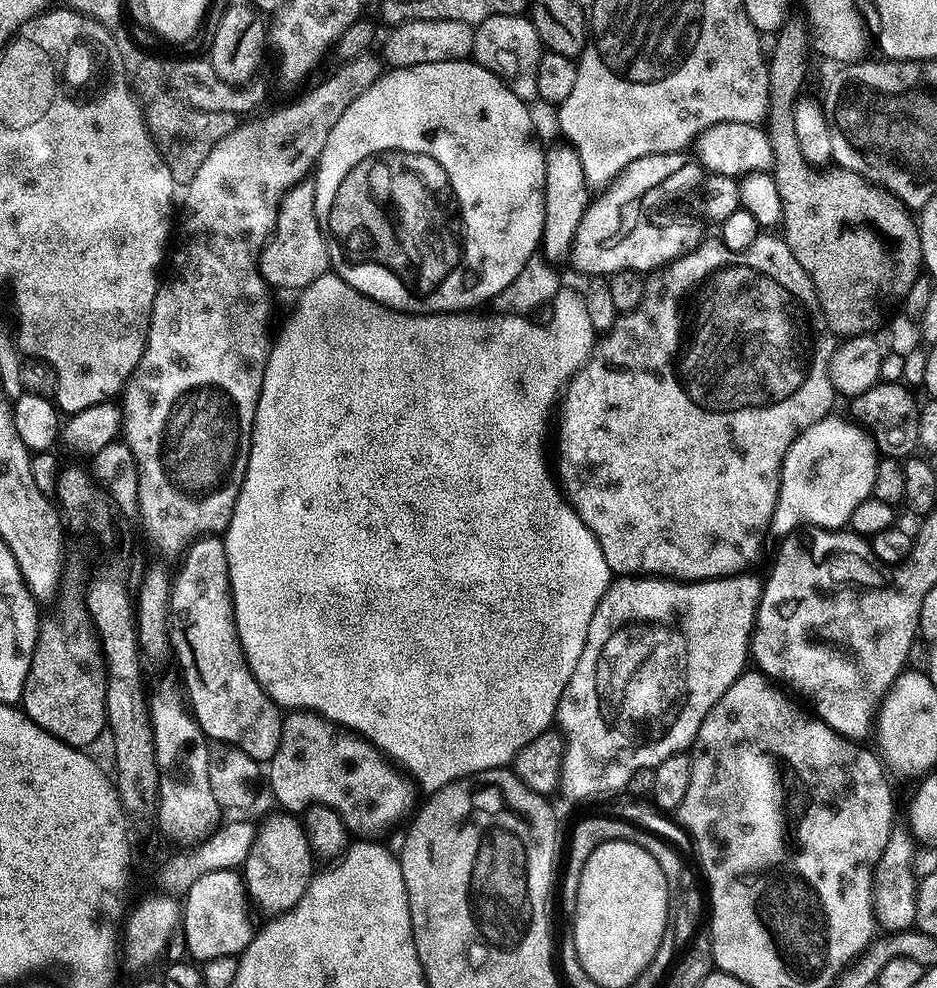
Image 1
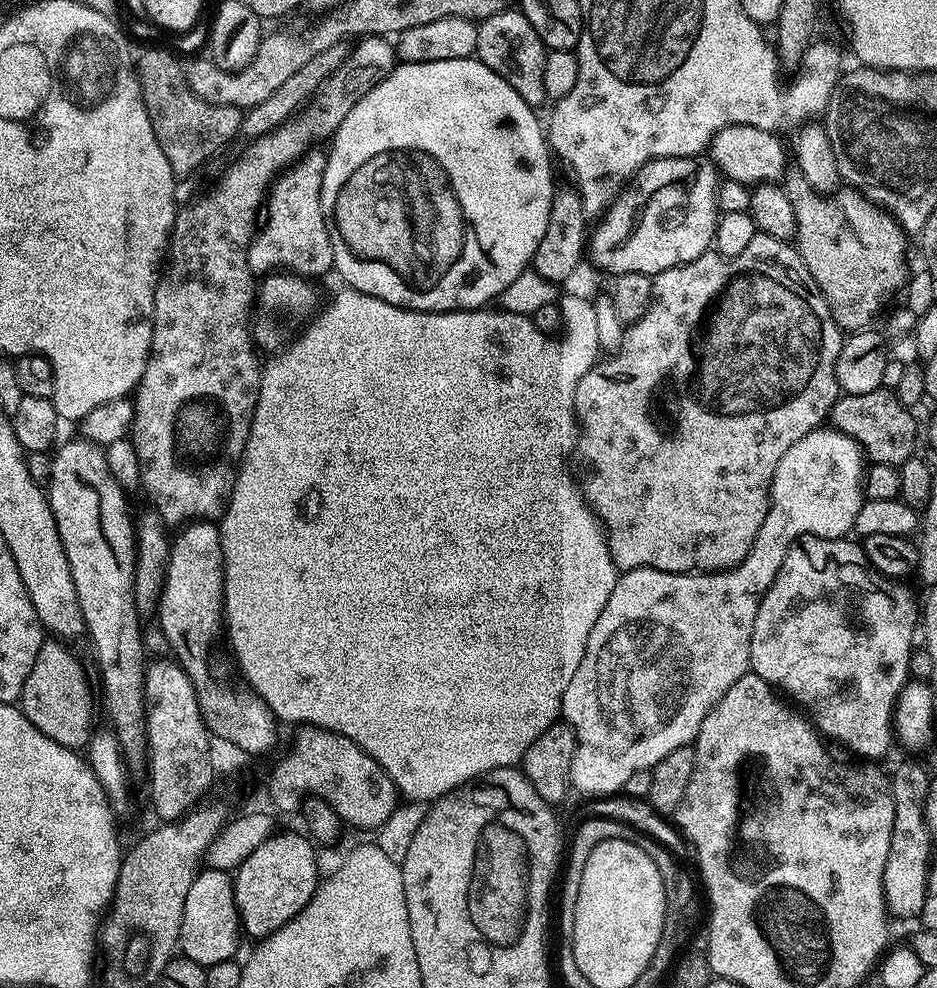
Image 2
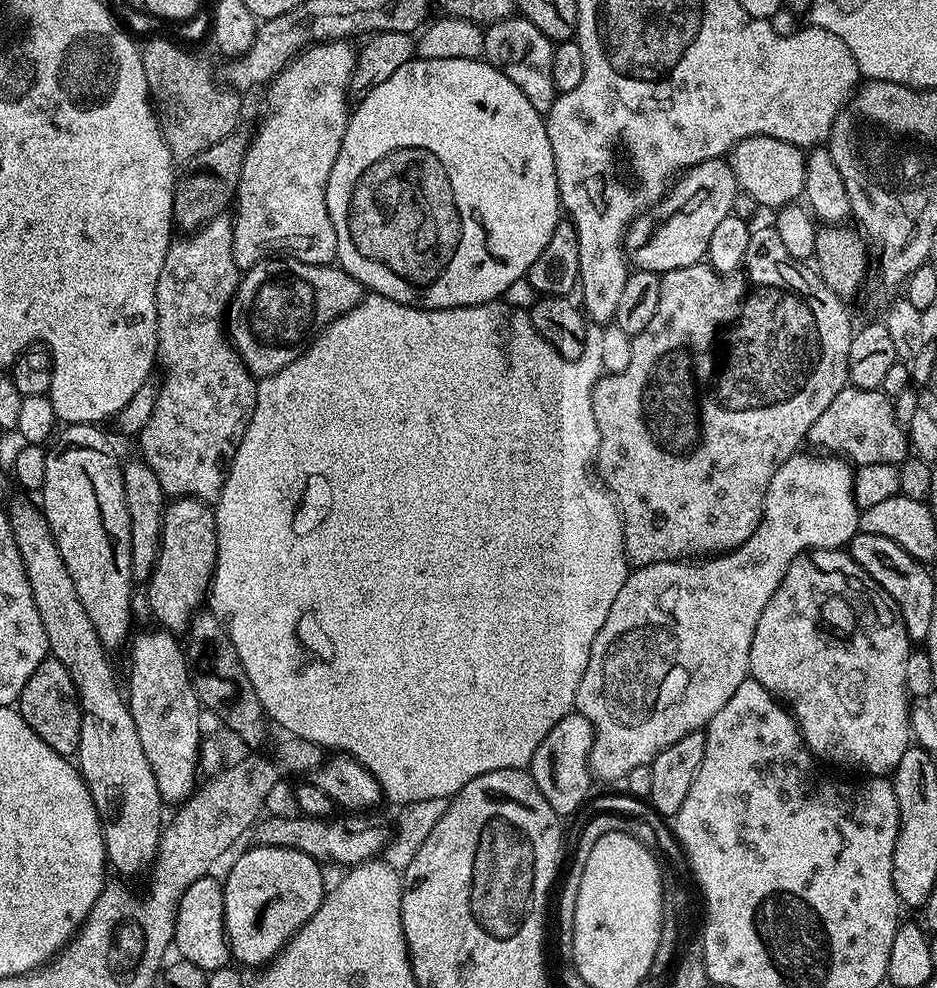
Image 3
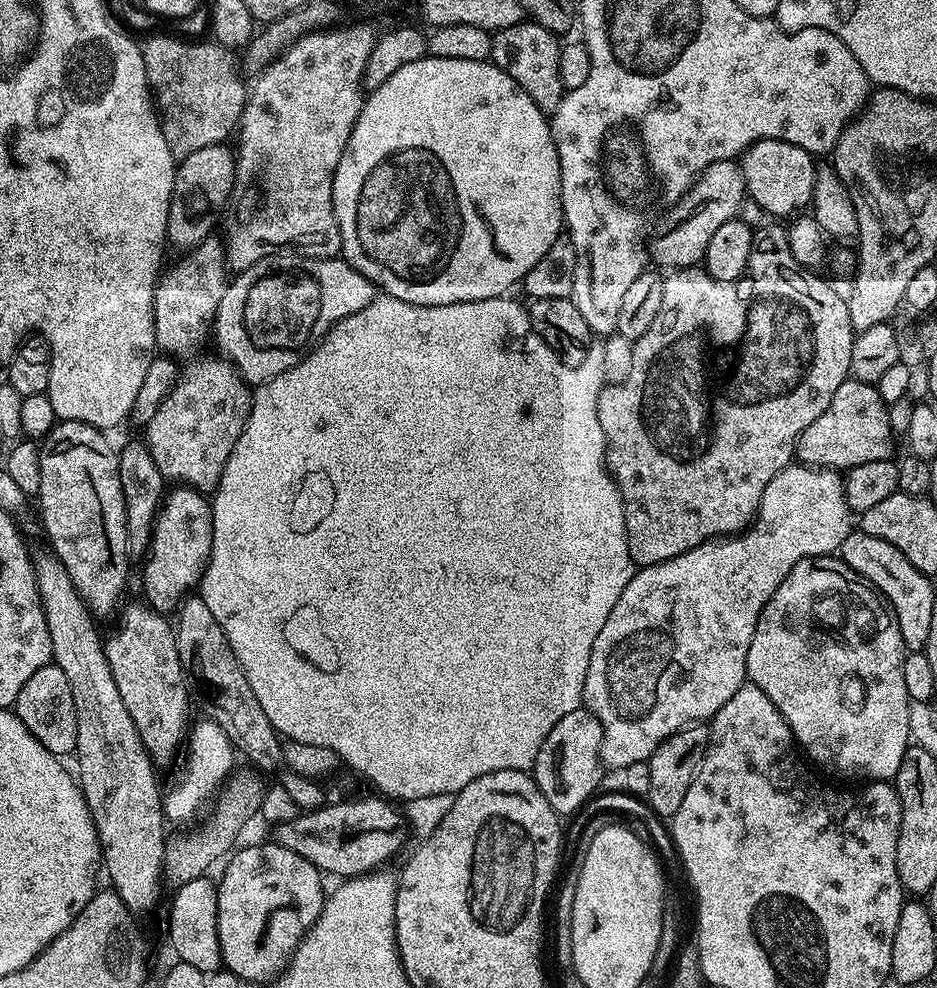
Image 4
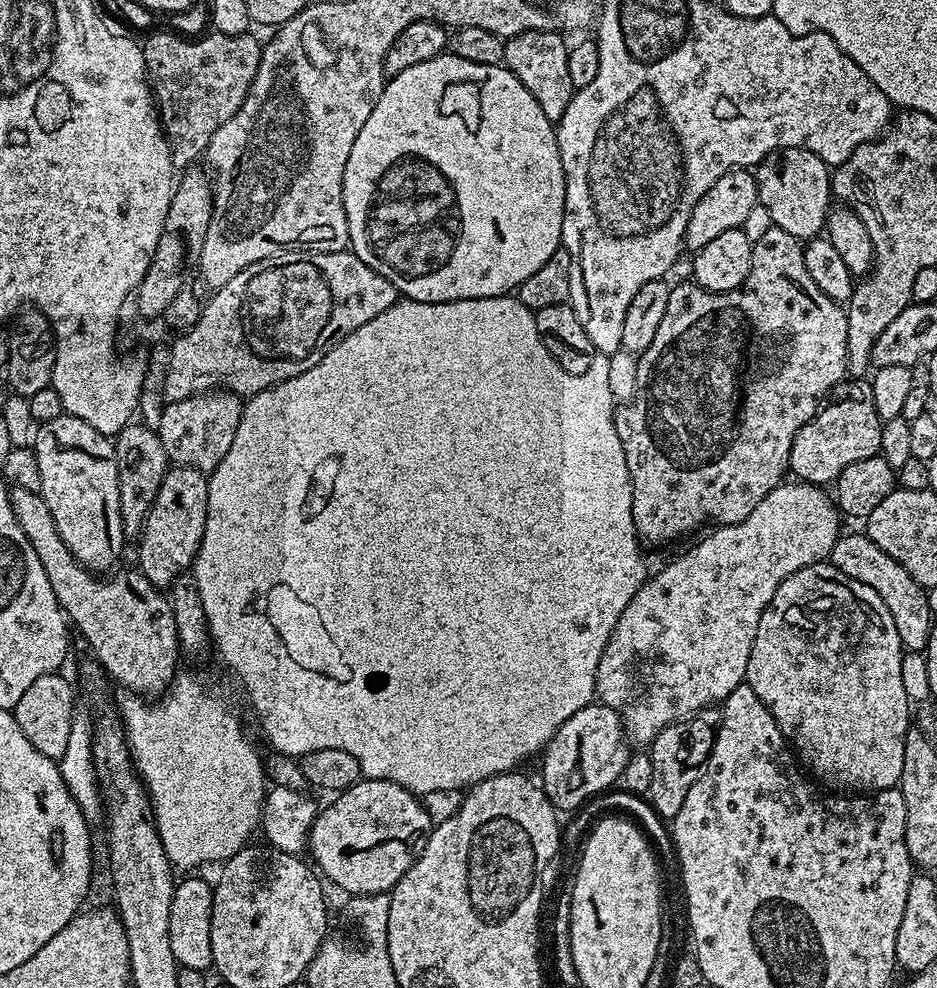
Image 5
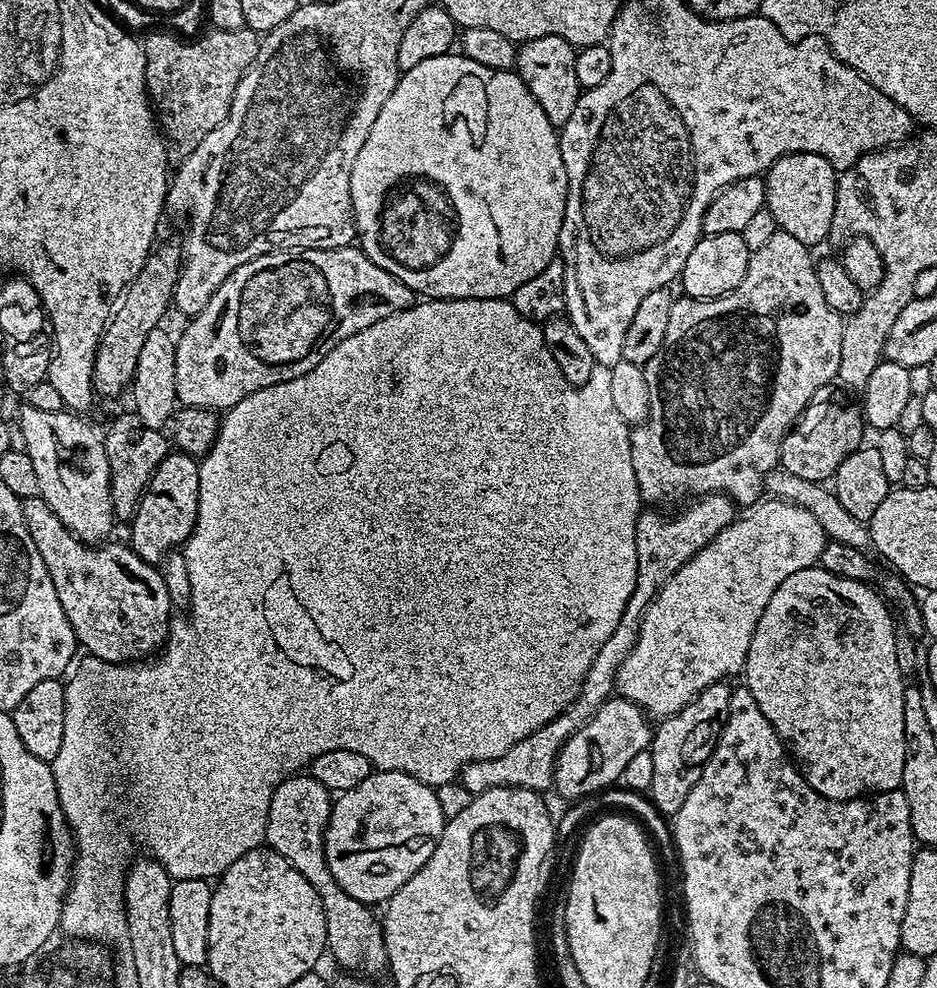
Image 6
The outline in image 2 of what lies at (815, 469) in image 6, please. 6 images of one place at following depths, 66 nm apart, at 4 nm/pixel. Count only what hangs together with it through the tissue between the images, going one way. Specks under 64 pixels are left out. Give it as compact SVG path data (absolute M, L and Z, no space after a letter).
M882 386L870 394L841 395L831 410L830 424L835 431L855 438L871 463L899 466L917 451L916 420L912 415L898 400L895 391Z

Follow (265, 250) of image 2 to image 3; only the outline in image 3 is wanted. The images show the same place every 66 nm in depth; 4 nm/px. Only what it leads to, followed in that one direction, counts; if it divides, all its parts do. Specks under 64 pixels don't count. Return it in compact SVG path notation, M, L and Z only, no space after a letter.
M325 40L322 44L310 44L303 52L298 53L284 69L266 85L263 93L264 100L268 103L269 116L257 126L256 132L251 137L248 152L244 155L244 165L240 175L240 184L236 188L234 197L234 212L236 216L232 220L232 253L236 267L241 270L252 270L261 262L269 258L291 258L301 260L307 264L332 264L336 260L336 235L334 226L330 222L330 210L326 210L326 186L330 182L330 170L338 158L338 150L342 150L342 138L348 129L348 118L350 115L350 104L348 108L348 96L350 97L350 85L352 74L356 71L358 63L358 52L345 40Z

